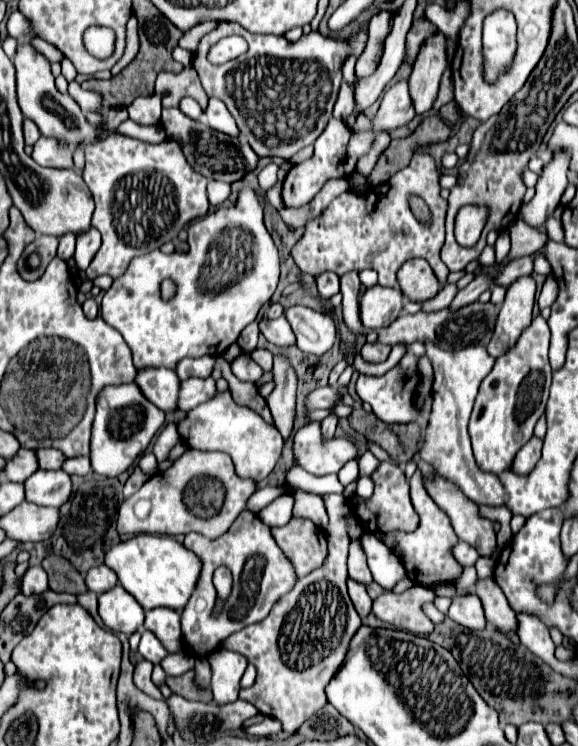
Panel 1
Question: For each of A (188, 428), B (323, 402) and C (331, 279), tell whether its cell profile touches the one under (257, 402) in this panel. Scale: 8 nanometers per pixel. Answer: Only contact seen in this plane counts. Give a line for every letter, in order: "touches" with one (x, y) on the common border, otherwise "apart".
A: touches (249, 409)
B: apart
C: apart

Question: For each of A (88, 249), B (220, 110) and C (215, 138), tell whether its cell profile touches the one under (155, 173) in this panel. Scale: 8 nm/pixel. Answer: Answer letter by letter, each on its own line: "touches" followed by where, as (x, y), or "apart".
A: touches (99, 246)
B: apart
C: touches (187, 158)

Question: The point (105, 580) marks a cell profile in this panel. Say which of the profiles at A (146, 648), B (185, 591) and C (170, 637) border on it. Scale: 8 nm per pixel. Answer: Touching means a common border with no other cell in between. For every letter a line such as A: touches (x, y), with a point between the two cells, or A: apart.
A: apart
B: touches (113, 571)
C: apart

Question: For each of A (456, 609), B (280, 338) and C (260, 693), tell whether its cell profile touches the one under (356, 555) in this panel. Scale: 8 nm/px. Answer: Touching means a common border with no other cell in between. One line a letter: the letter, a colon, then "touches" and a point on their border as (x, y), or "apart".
A: apart
B: apart
C: touches (347, 560)

